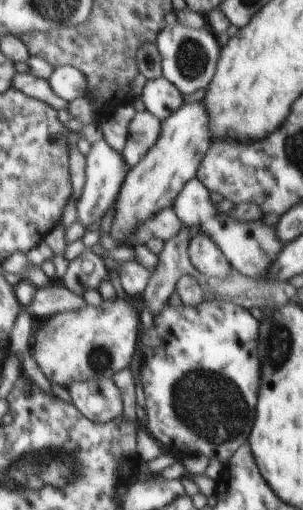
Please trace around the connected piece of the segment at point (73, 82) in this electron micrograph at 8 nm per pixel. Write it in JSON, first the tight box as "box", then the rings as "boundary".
{"box":[48,65,88,101],"boundary":[[[64,65],[55,67],[48,82],[51,89],[67,101],[82,98],[88,94],[88,84],[85,75],[77,66]]]}

